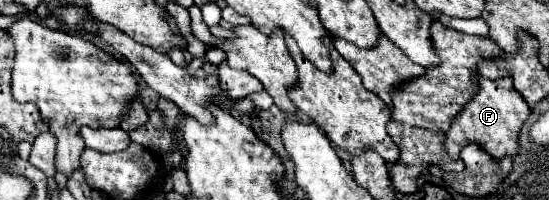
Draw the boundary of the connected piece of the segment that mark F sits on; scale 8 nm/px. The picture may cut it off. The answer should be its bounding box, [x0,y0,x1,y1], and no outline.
[445,77,531,159]

